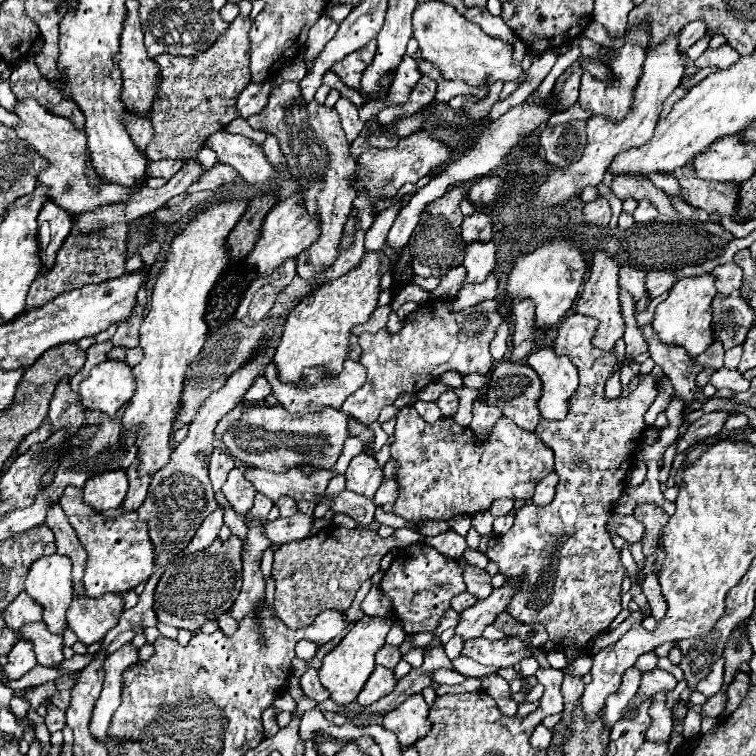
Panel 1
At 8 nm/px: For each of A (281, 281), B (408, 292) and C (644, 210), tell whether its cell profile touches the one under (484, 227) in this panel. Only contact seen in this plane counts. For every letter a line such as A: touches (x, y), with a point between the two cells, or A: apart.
A: apart
B: apart
C: apart

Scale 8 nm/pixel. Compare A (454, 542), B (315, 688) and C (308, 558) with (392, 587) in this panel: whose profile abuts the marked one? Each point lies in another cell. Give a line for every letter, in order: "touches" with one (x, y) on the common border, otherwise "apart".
A: touches (440, 552)
B: apart
C: touches (412, 544)

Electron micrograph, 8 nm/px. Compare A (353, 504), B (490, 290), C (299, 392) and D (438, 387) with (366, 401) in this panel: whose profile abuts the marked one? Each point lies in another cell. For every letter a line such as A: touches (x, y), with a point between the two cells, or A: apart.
A: apart
B: touches (468, 307)
C: touches (360, 386)
D: touches (426, 385)

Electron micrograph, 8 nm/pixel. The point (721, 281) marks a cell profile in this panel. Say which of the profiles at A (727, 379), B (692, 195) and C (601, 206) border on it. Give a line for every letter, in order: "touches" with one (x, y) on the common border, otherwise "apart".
A: apart
B: apart
C: apart

